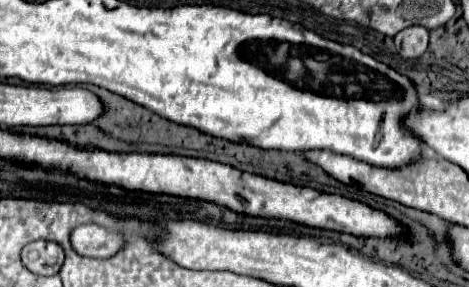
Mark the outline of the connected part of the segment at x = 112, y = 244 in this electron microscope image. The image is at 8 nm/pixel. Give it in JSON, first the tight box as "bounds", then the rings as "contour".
{"bounds":[71,223,125,257],"contour":[[[83,223],[71,231],[71,245],[85,257],[113,257],[125,245],[125,237],[117,229],[103,229],[97,223]]]}

